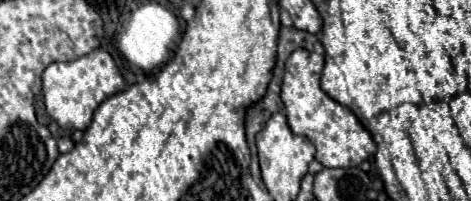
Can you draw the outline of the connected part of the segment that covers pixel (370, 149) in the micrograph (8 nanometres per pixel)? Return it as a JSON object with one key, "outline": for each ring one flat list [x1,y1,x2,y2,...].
{"outline":[[294,50,286,60,286,72,282,78,280,98,284,102,284,114,294,134,306,136,316,146,316,160,326,168,350,168,360,166,376,152,376,142,370,132,362,128,358,118,338,102,334,102,320,88,320,74,324,68,324,56,308,50]]}

